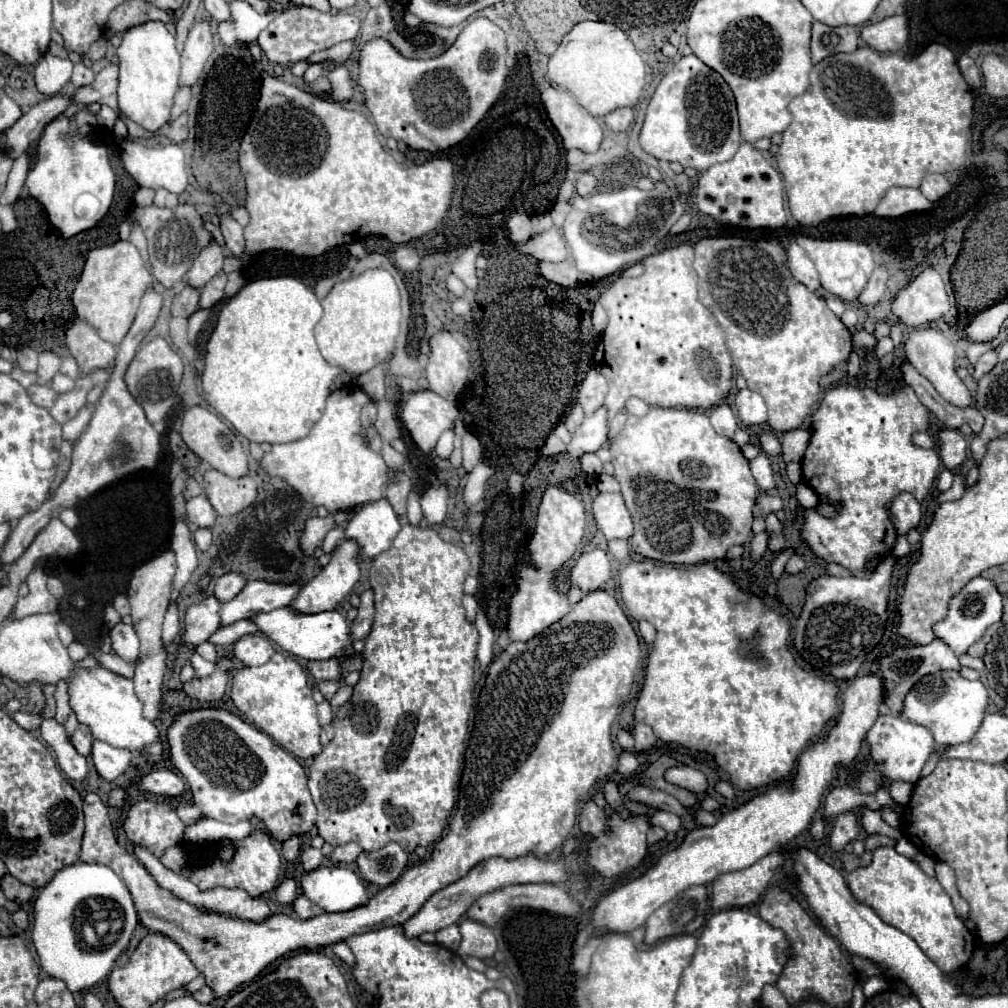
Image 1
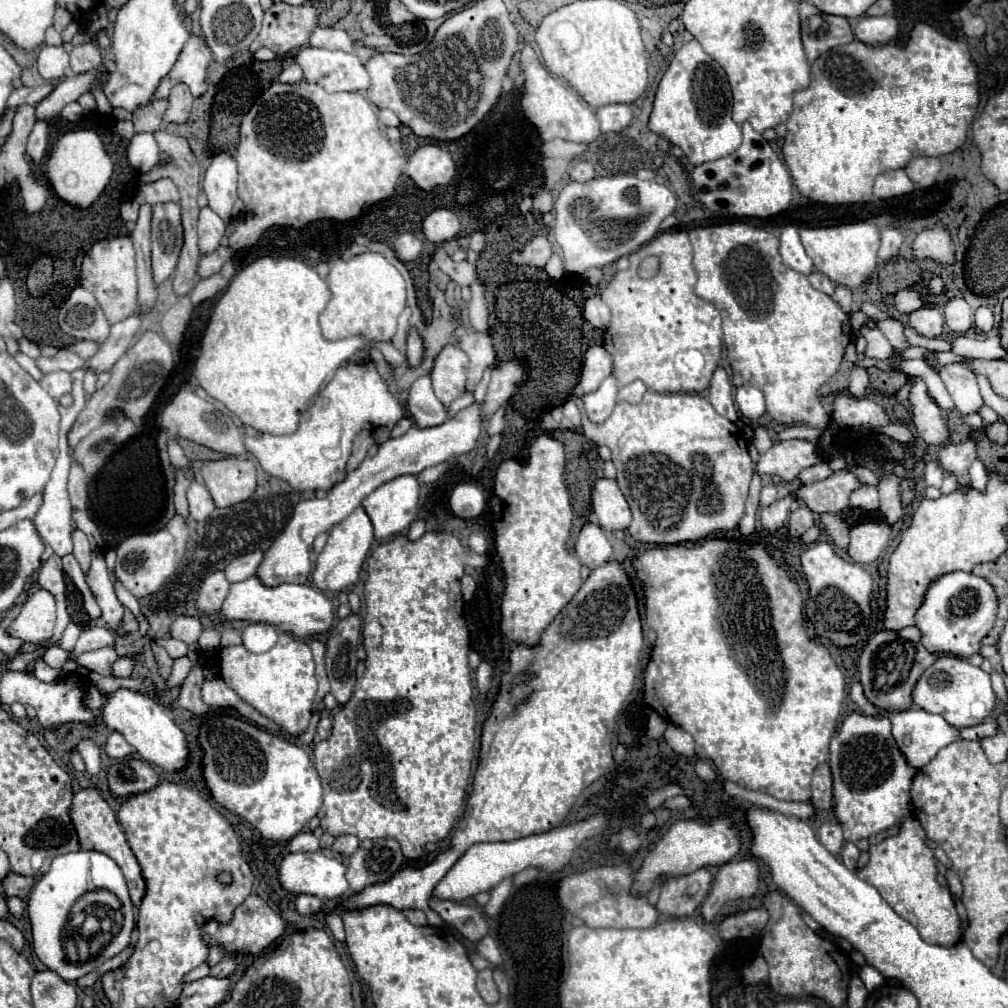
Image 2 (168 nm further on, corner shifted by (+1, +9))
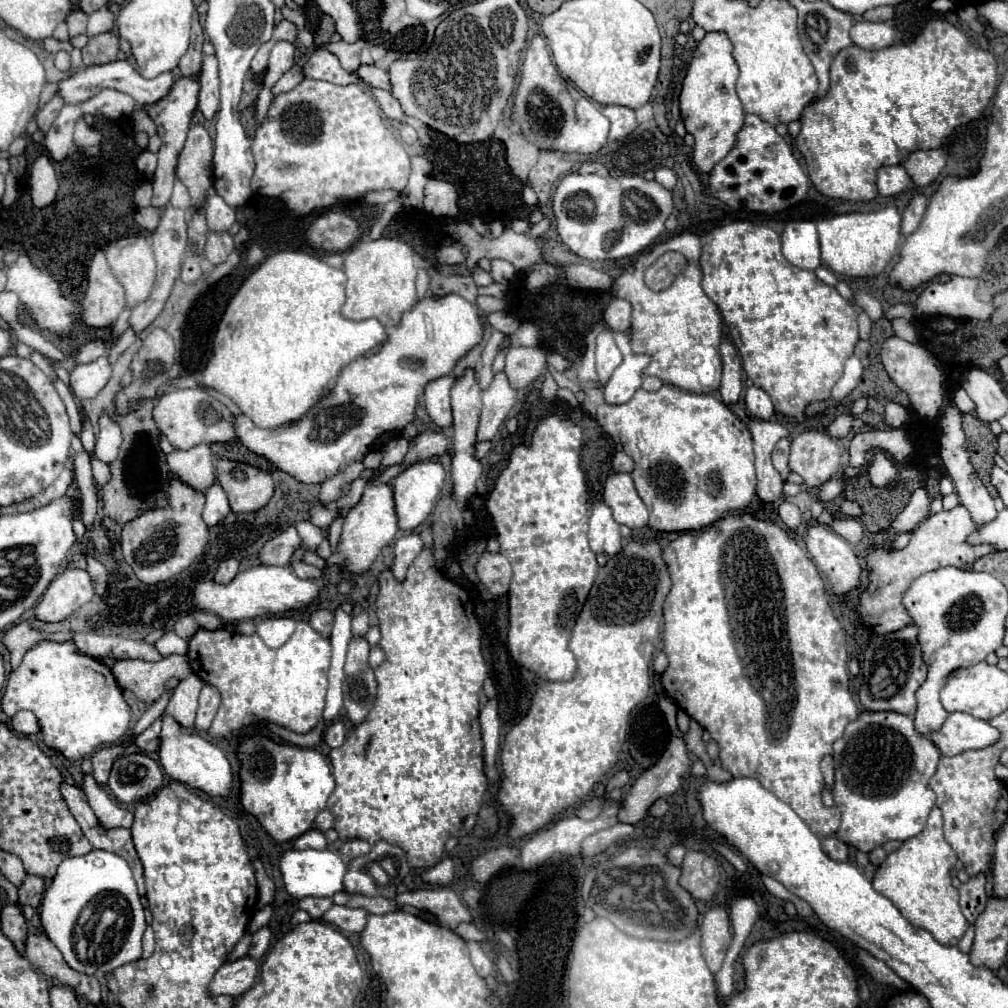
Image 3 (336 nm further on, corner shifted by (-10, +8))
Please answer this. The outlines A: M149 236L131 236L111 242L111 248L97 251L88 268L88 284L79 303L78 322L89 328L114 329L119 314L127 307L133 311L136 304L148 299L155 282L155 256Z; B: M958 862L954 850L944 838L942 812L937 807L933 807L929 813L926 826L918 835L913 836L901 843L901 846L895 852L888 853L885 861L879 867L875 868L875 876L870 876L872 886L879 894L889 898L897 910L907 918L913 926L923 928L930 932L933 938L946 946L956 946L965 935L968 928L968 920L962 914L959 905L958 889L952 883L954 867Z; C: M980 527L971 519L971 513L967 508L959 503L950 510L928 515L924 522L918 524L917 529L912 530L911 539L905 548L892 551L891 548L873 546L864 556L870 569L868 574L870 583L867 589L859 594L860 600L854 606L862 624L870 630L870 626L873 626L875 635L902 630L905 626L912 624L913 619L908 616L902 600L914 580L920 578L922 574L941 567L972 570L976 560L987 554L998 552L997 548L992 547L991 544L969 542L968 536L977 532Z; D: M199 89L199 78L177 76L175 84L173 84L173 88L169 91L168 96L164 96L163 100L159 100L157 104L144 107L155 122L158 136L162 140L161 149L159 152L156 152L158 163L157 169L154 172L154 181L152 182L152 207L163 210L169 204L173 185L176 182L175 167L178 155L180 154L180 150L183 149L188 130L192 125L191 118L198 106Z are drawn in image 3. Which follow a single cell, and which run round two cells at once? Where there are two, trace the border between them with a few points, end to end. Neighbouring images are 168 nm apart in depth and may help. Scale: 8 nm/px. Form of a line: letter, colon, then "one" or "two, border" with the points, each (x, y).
A: two, border (104, 254), (110, 271), (121, 285), (126, 306)
B: one
C: one
D: one

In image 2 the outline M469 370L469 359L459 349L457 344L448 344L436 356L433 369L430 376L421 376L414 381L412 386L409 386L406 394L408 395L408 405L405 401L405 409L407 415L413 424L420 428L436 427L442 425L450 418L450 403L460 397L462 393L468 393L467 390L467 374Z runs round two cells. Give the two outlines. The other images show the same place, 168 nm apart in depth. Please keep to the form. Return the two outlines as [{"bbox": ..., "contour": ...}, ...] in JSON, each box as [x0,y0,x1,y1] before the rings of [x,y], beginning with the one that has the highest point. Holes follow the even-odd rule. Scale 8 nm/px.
[{"bbox":[430,344,469,411],"contour":[[[457,344],[445,345],[436,356],[430,378],[434,393],[444,404],[445,410],[450,411],[450,403],[456,397],[468,393],[468,370],[469,359]]]},{"bbox":[405,376,450,428],"contour":[[[421,376],[409,386],[408,405],[405,401],[407,415],[413,424],[420,428],[442,425],[450,418],[450,411],[445,410],[444,404],[436,397],[430,376]]]}]

